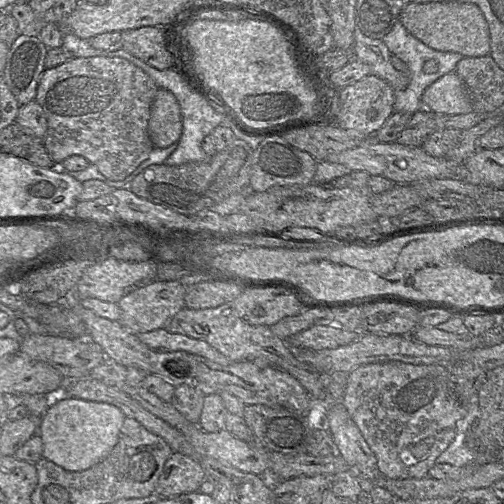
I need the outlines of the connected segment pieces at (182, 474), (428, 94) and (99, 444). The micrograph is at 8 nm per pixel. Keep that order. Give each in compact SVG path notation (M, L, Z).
M173 452L164 465L154 494L170 498L198 492L206 476L206 471L196 460Z
M455 71L444 74L424 90L422 107L447 115L473 111L470 94Z
M66 395L53 397L51 404L39 420L37 434L43 442L43 458L64 470L79 472L87 470L105 459L117 444L126 416L116 406L104 402L93 402Z

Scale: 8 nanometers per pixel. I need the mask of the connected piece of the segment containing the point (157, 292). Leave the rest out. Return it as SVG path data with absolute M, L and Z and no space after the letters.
M156 279L132 291L118 302L121 310L120 323L127 330L137 335L164 328L168 320L185 307L186 287L179 281L160 281Z

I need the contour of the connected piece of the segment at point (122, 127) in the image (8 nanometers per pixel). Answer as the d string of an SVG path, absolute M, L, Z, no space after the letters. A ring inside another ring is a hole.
M73 57L57 67L45 69L39 80L35 100L43 108L47 119L48 128L46 135L43 138L43 143L52 161L55 164L61 164L67 158L79 155L84 157L90 164L94 164L98 168L100 173L108 179L113 181L124 180L131 173L133 173L143 161L145 161L149 157L150 153L155 147L148 133L148 122L151 105L158 89L159 88L157 87L157 85L146 72L144 72L142 69L129 62L128 60L119 57Z

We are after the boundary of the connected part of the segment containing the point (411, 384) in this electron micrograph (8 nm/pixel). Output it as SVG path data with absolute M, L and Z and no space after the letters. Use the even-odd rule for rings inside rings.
M389 361L360 365L349 372L341 402L374 454L380 475L394 480L427 477L436 459L454 439L456 424L465 414L465 407L451 392L449 367L442 364Z

